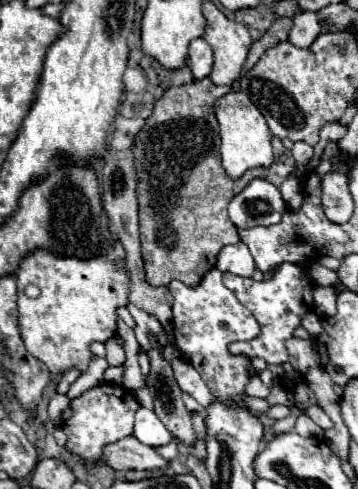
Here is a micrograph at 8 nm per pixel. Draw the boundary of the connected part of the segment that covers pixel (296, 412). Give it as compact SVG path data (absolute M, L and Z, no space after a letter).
M292 408L292 414L290 414L288 418L274 422L274 426L272 426L272 434L274 434L274 436L278 436L278 434L292 432L292 430L294 430L294 424L296 424L296 418L298 418L300 414L302 414L302 410L300 410L300 408Z

